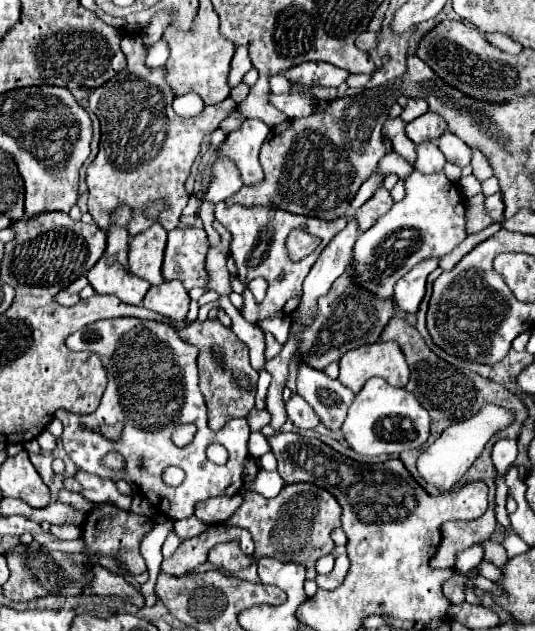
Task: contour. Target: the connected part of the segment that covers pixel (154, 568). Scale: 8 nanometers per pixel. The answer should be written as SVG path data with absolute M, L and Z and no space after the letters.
M166 522L166 524L154 524L152 530L144 536L142 544L140 544L140 552L146 560L148 566L148 582L142 586L142 594L146 594L146 606L154 606L156 598L152 594L156 578L160 574L160 564L162 564L162 544L168 536L168 532L174 528L174 522Z

